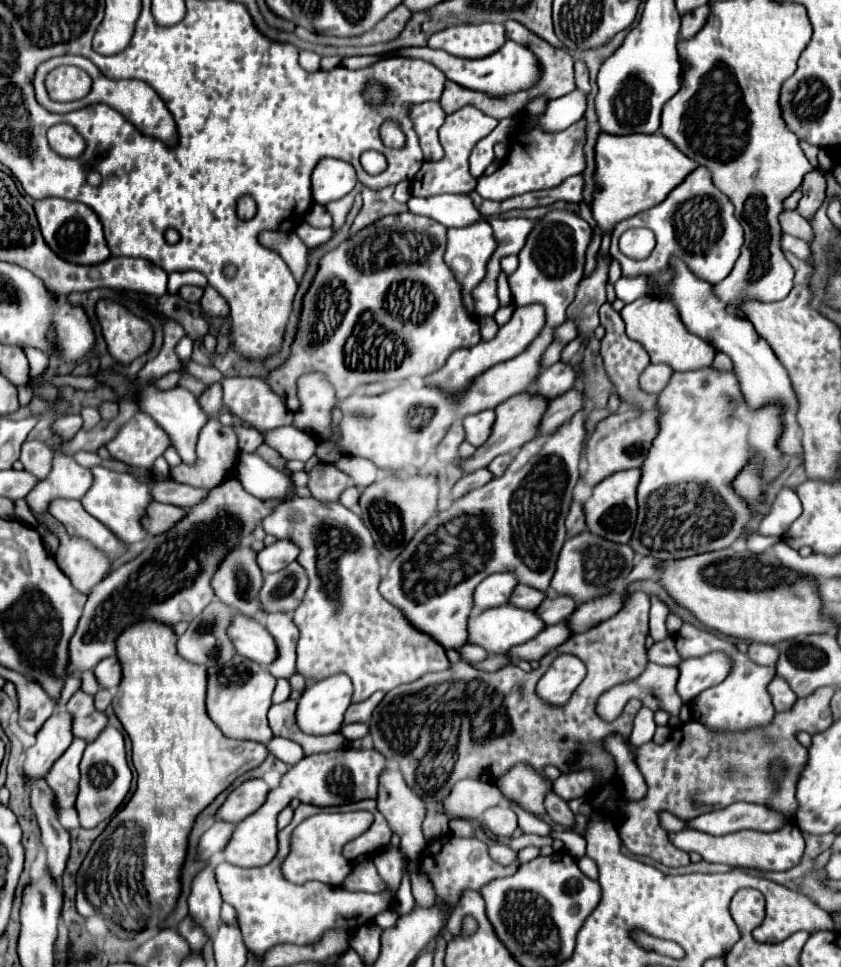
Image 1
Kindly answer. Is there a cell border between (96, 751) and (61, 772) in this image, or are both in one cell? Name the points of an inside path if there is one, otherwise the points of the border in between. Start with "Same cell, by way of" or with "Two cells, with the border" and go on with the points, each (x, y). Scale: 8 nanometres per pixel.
Two cells, with the border (75, 807), (76, 797), (79, 791), (79, 782), (81, 779), (81, 773), (79, 772), (79, 764), (81, 763), (85, 748), (87, 747), (87, 743)

